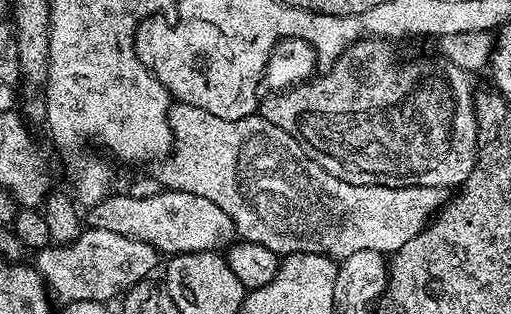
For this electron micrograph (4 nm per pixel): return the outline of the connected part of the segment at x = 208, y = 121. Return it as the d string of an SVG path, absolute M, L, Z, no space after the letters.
M172 103L167 113L171 127L171 155L158 165L157 179L164 189L185 194L197 194L209 198L209 202L221 206L229 218L233 218L235 231L249 242L265 246L282 258L298 252L312 252L318 256L342 258L357 254L357 250L373 250L393 254L409 238L431 223L436 212L445 203L445 192L429 186L377 186L345 182L329 170L321 170L305 150L285 130L277 130L273 122L258 114L240 120L217 118L209 110L197 106Z

